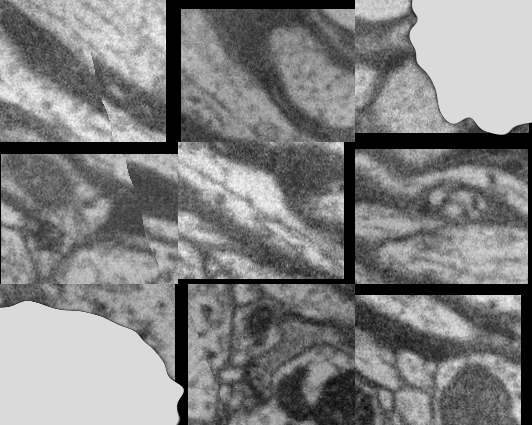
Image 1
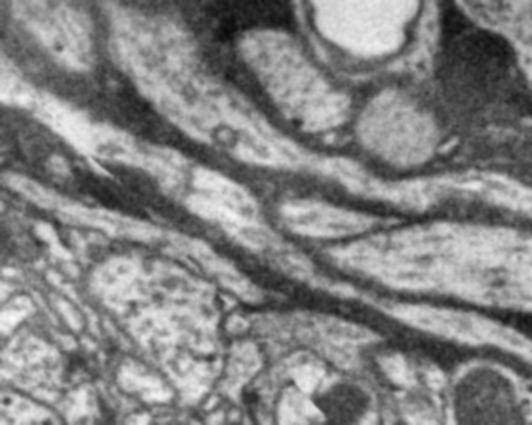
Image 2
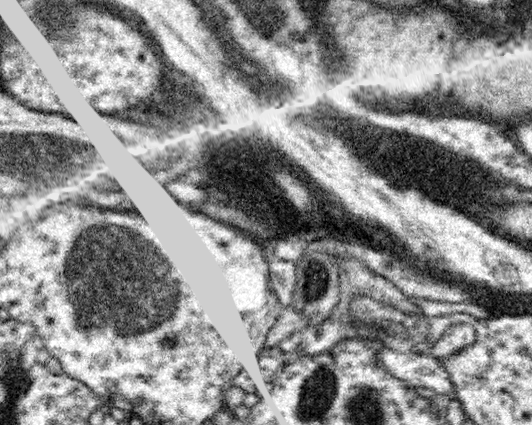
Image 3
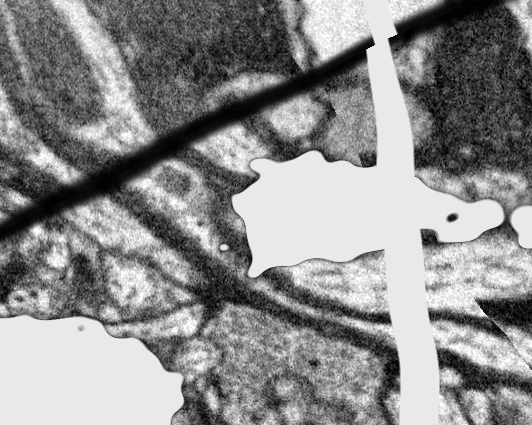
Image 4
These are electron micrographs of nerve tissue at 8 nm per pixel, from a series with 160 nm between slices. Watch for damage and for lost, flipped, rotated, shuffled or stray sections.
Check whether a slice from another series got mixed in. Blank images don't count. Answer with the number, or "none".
none

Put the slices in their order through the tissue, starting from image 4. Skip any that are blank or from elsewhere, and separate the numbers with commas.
4, 2, 1, 3

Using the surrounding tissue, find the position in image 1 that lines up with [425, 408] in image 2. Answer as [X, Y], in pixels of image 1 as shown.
[417, 418]

